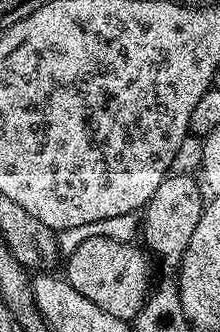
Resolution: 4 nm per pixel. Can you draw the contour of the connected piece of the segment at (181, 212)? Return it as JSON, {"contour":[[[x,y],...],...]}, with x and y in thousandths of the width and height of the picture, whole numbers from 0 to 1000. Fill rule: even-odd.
{"contour":[[[773,524],[741,545],[741,557],[705,569],[705,593],[686,593],[686,605],[655,623],[650,645],[636,651],[632,699],[636,717],[659,717],[655,741],[700,771],[732,768],[736,786],[786,807],[818,795],[841,741],[868,726],[868,702],[886,702],[886,678],[905,678],[923,620],[918,554],[859,527],[805,524]]]}

